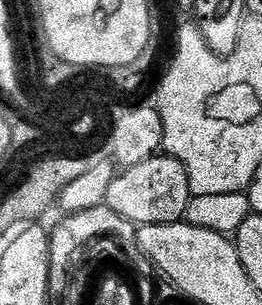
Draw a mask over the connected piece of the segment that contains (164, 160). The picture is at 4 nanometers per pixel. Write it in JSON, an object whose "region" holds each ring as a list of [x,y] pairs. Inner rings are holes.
{"region":[[[157,156],[121,169],[110,184],[106,204],[119,216],[141,227],[181,221],[187,215],[184,213],[188,210],[188,202],[192,201],[190,180],[183,164],[176,158]]]}

